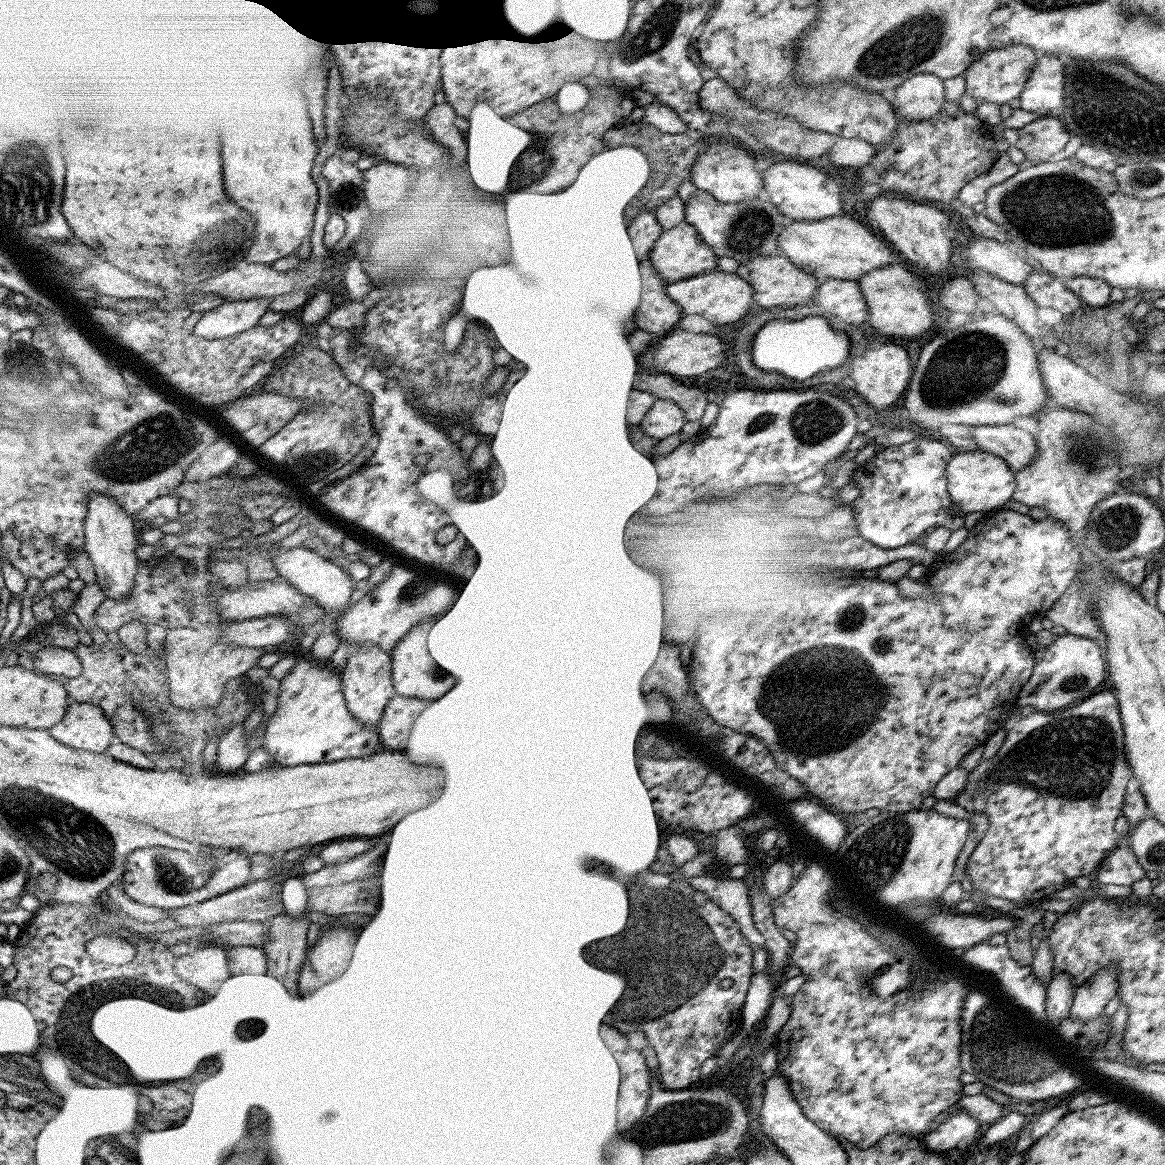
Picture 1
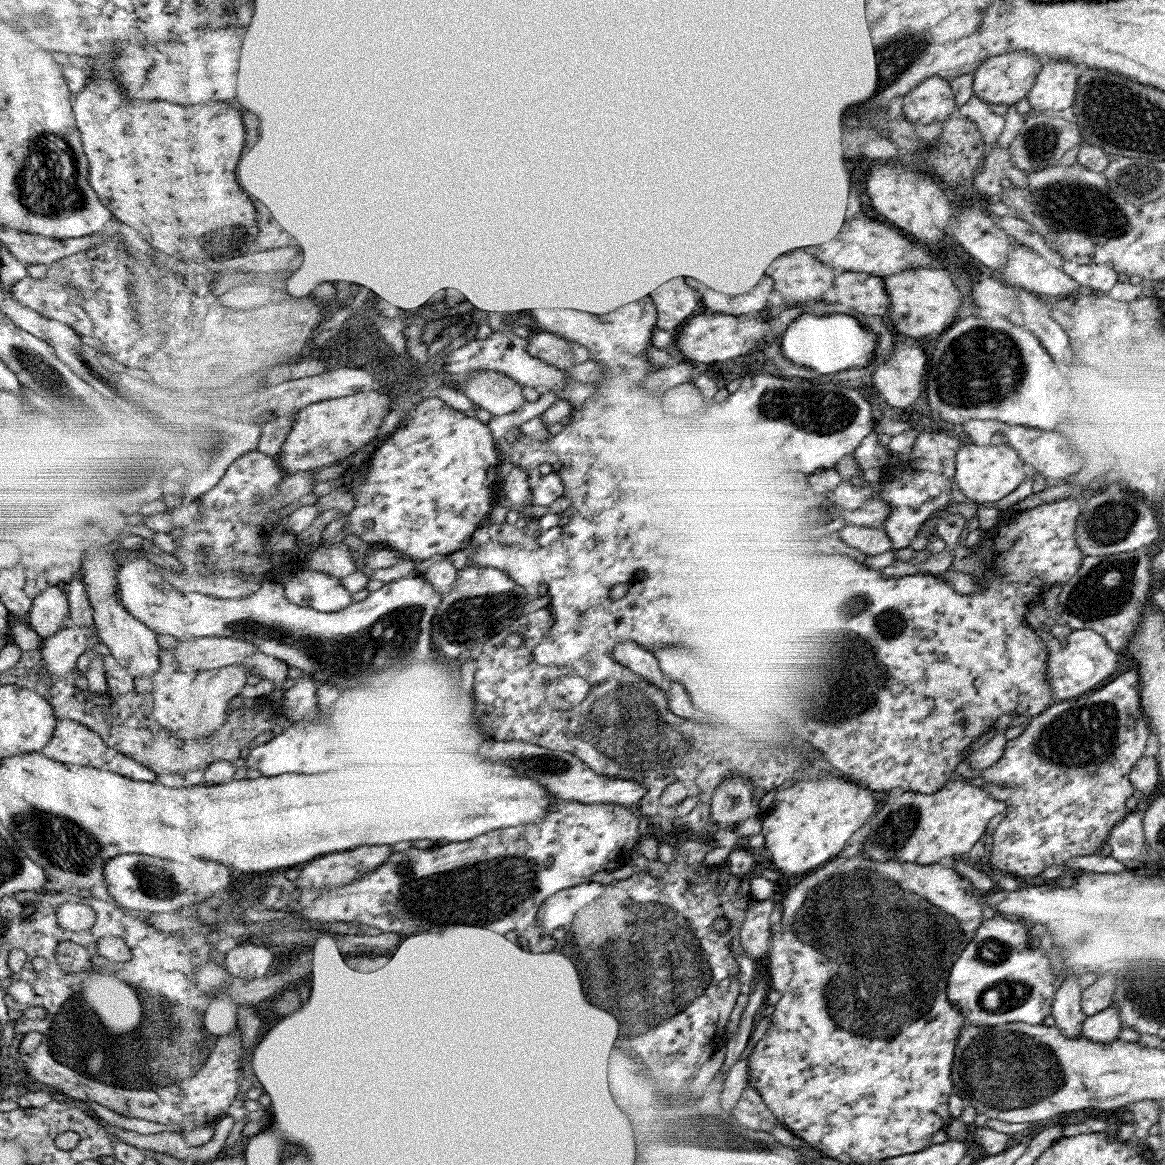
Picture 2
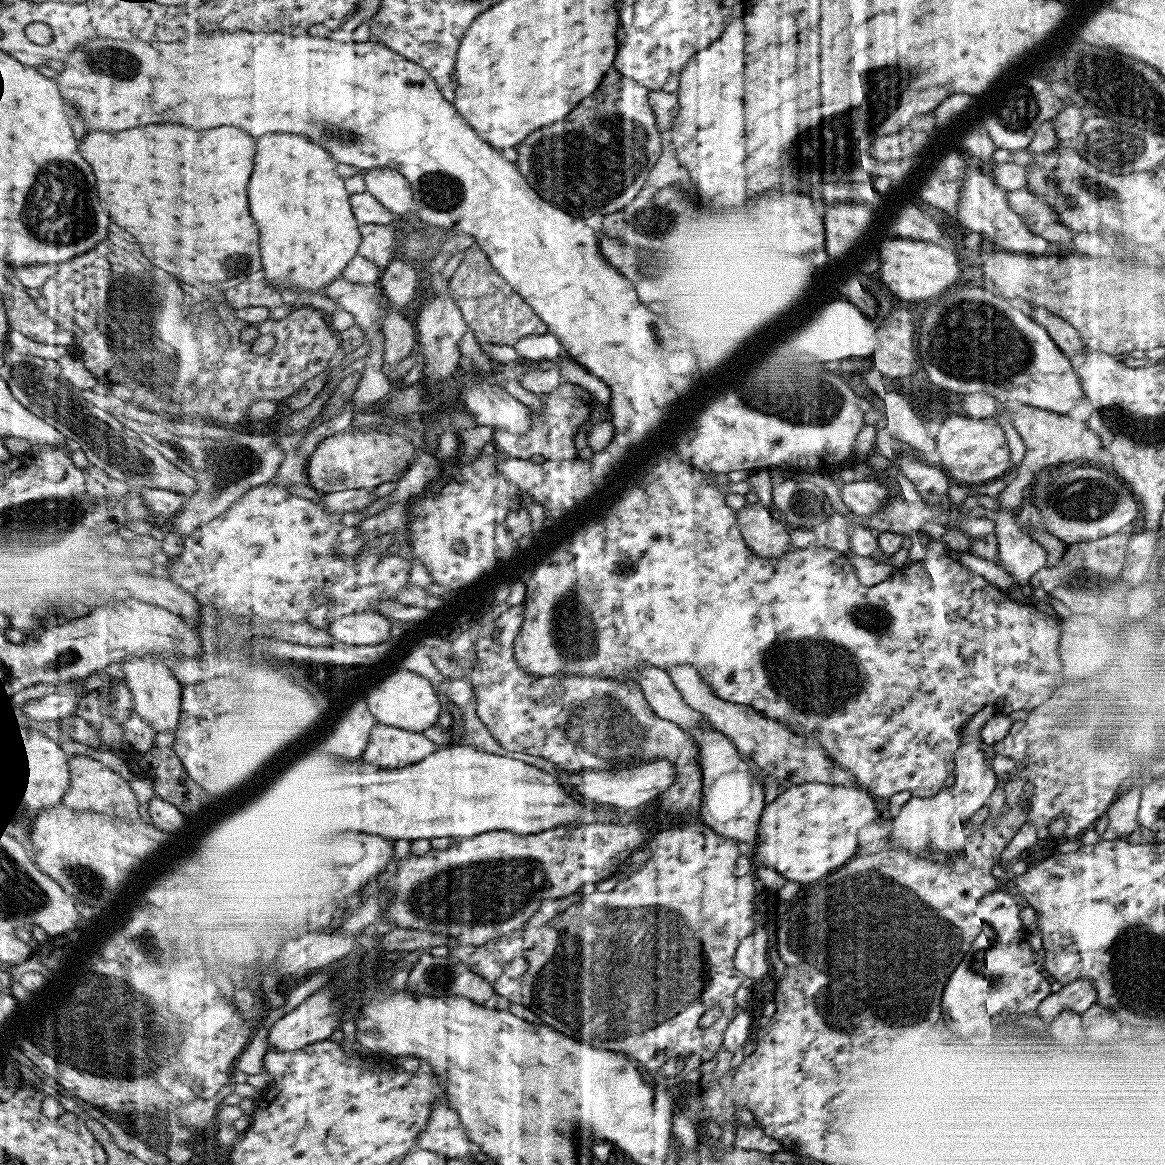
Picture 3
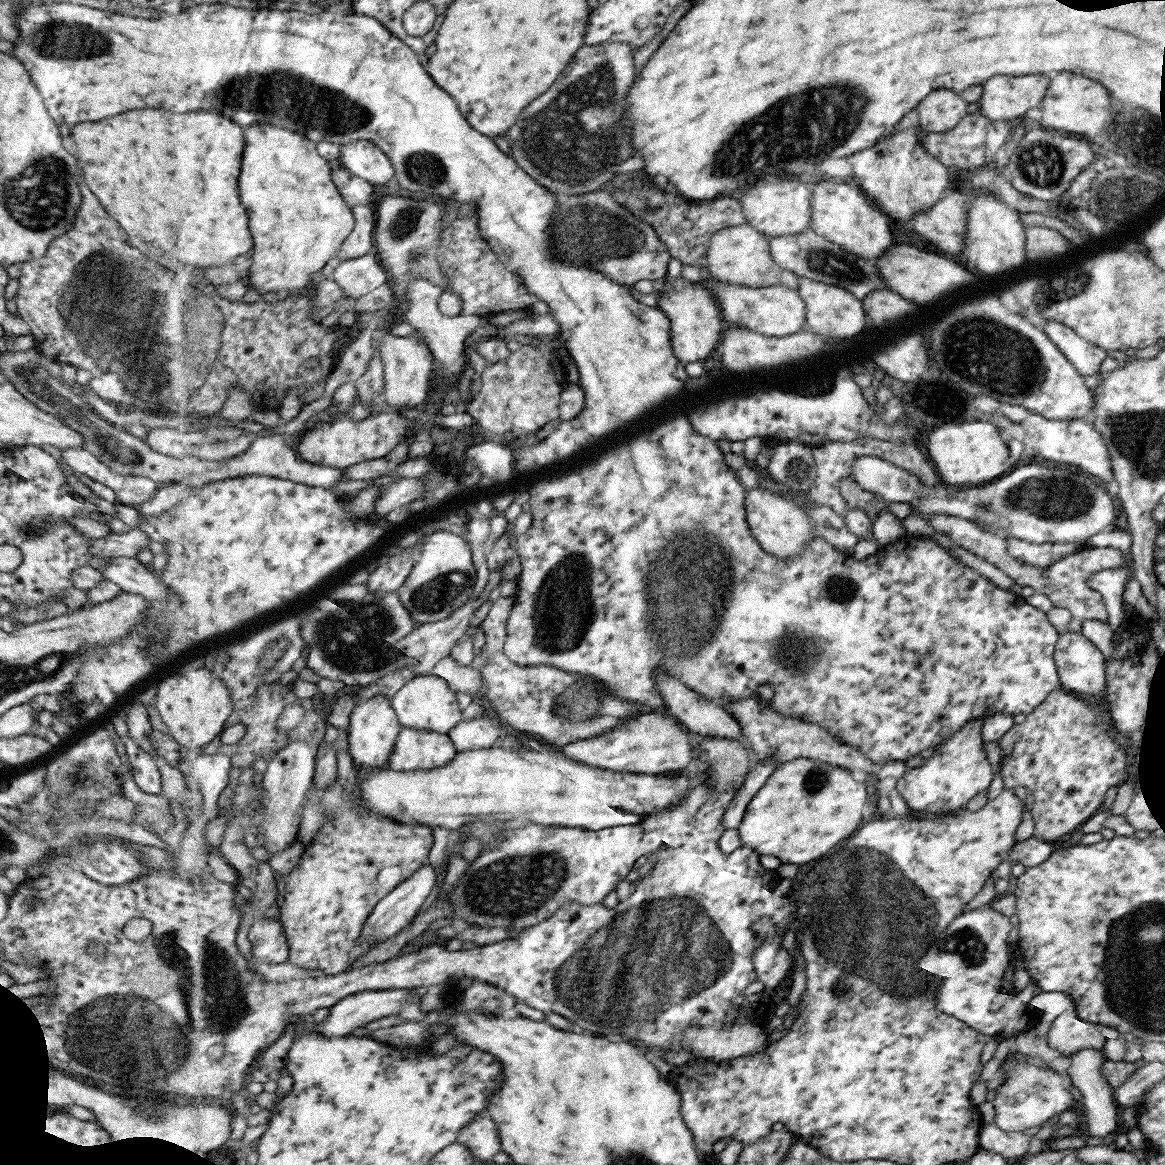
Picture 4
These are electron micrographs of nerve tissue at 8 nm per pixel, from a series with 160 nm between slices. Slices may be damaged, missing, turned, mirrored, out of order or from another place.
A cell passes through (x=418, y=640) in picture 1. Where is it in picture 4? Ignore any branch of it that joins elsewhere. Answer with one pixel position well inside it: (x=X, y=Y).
(x=429, y=704)

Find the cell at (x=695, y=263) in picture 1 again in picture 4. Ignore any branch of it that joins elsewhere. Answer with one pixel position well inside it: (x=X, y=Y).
(x=743, y=255)

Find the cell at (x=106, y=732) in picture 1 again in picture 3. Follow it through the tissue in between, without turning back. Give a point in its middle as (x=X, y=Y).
(x=93, y=787)

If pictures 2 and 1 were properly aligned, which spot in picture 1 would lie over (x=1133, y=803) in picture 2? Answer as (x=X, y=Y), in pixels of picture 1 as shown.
(x=1122, y=818)

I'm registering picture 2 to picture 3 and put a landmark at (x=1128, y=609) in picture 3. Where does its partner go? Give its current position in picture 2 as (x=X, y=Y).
(x=1135, y=628)

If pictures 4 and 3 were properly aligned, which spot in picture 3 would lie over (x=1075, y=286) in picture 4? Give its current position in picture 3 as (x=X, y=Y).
(x=1087, y=292)

